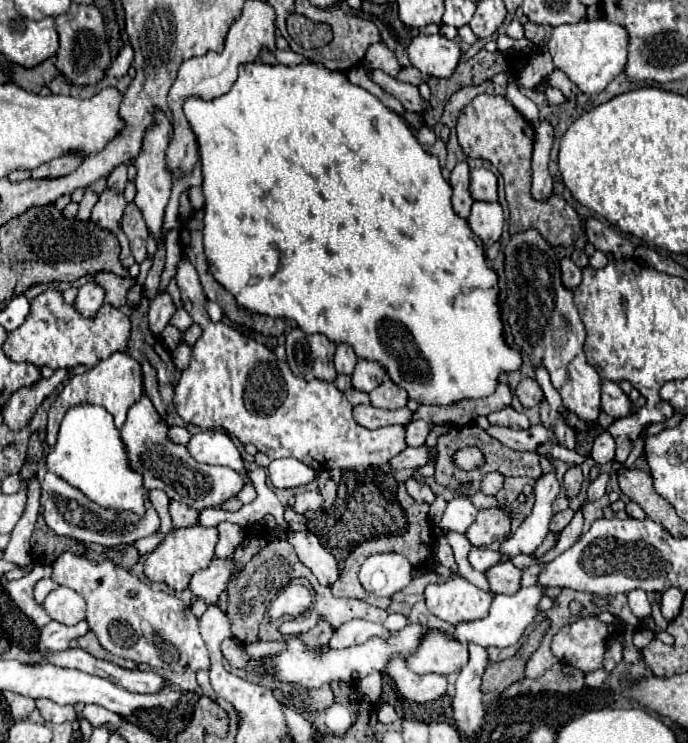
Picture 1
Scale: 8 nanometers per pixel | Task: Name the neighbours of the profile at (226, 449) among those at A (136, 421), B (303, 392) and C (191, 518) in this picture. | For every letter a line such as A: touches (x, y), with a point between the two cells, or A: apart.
A: touches (209, 463)
B: touches (215, 428)
C: apart

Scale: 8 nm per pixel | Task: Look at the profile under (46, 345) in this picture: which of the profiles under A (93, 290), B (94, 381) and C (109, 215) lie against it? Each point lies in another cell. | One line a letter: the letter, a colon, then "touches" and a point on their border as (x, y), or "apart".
A: touches (84, 315)
B: touches (106, 357)
C: apart

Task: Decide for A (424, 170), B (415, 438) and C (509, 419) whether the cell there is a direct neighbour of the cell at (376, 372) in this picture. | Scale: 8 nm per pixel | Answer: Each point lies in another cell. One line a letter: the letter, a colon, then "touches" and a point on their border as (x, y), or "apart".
A: touches (376, 361)
B: apart
C: apart

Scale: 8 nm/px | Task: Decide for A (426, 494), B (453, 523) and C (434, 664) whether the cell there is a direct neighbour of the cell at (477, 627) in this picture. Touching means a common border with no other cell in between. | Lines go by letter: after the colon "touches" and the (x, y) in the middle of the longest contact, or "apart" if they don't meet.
A: apart
B: apart
C: touches (457, 639)

